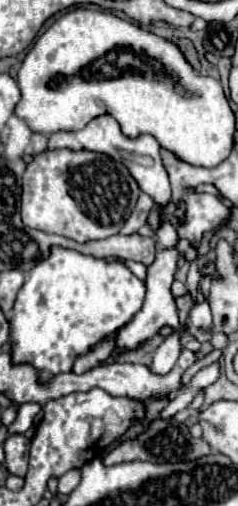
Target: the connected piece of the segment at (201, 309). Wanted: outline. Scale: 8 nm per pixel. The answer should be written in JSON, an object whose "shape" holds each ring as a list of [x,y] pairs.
{"shape":[[[201,301],[197,303],[189,317],[187,317],[187,323],[193,327],[193,329],[199,329],[199,327],[211,327],[211,321],[213,321],[213,315],[211,315],[211,307],[207,301]]]}

